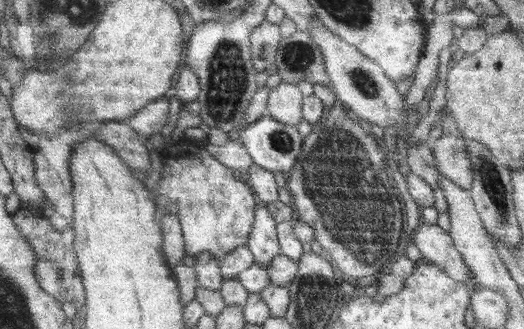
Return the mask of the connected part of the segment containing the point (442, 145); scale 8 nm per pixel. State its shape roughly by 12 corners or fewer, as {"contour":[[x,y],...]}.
{"contour":[[442,134],[430,145],[438,174],[468,192],[474,176],[464,142]]}

